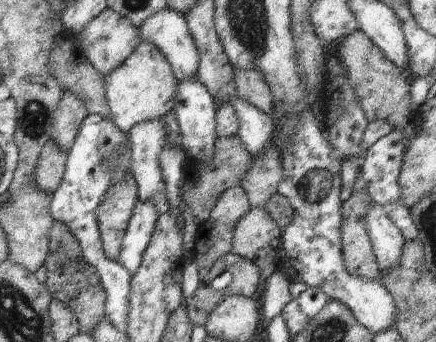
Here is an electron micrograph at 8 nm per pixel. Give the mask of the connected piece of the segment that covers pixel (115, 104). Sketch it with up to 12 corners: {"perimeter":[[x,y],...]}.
{"perimeter":[[141,41],[102,78],[122,132],[174,109],[178,81]]}

